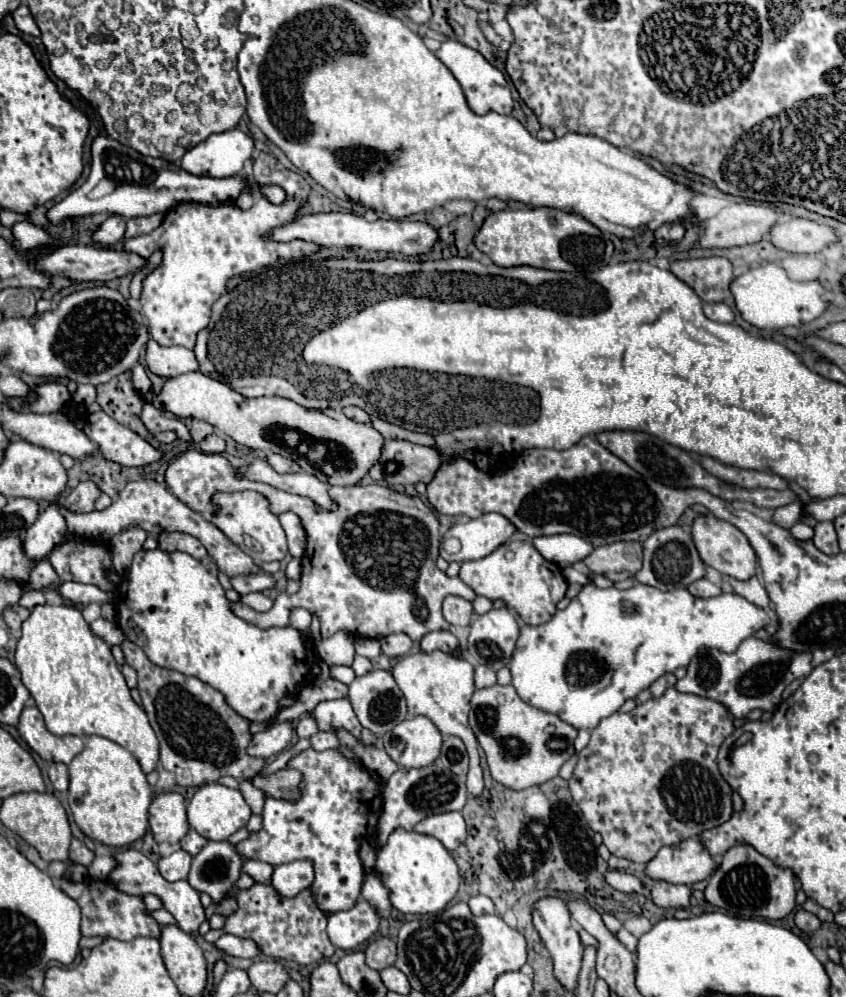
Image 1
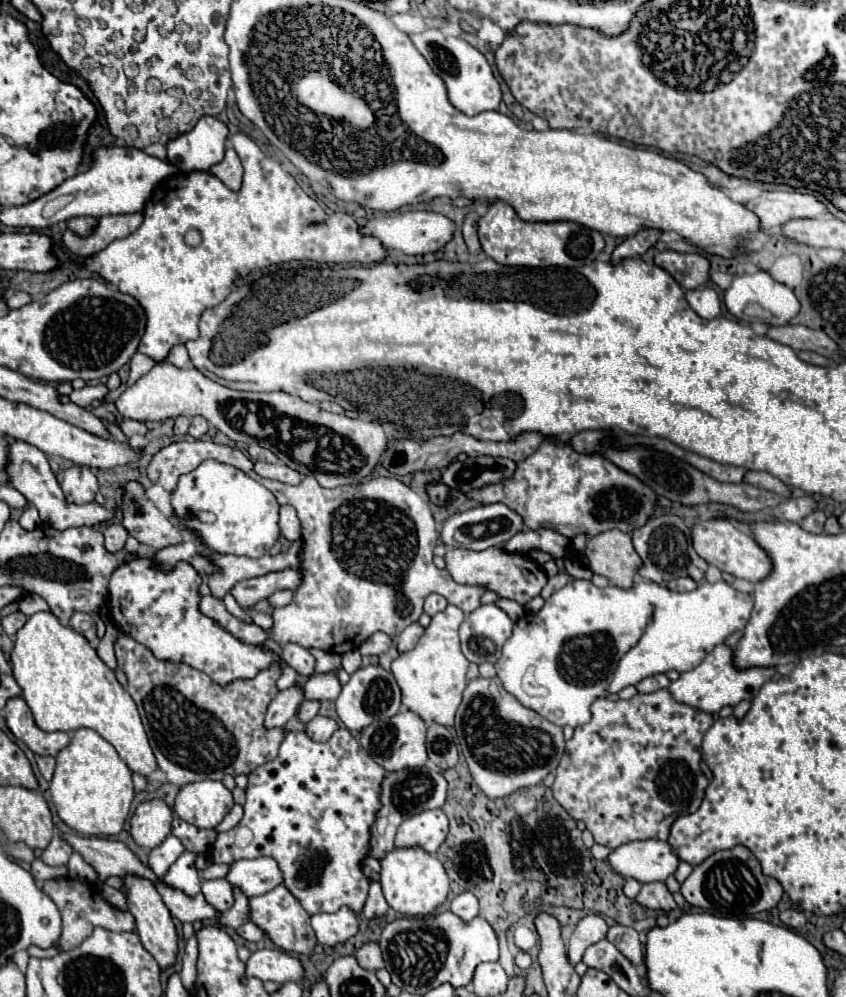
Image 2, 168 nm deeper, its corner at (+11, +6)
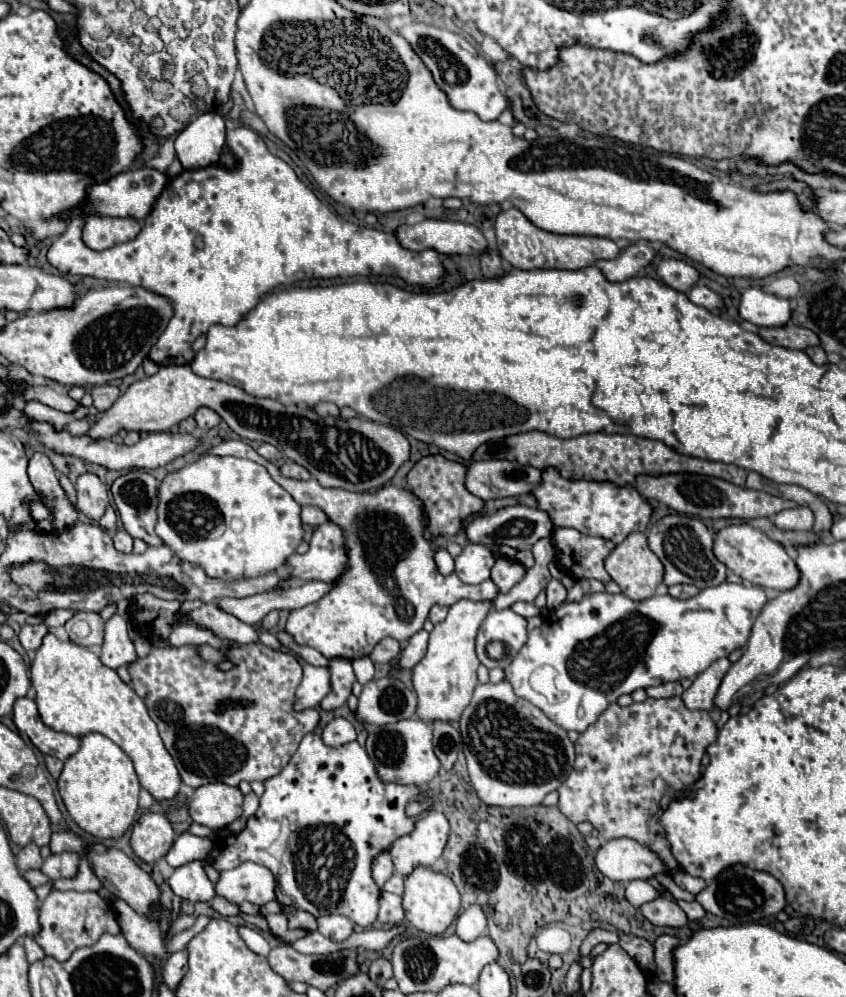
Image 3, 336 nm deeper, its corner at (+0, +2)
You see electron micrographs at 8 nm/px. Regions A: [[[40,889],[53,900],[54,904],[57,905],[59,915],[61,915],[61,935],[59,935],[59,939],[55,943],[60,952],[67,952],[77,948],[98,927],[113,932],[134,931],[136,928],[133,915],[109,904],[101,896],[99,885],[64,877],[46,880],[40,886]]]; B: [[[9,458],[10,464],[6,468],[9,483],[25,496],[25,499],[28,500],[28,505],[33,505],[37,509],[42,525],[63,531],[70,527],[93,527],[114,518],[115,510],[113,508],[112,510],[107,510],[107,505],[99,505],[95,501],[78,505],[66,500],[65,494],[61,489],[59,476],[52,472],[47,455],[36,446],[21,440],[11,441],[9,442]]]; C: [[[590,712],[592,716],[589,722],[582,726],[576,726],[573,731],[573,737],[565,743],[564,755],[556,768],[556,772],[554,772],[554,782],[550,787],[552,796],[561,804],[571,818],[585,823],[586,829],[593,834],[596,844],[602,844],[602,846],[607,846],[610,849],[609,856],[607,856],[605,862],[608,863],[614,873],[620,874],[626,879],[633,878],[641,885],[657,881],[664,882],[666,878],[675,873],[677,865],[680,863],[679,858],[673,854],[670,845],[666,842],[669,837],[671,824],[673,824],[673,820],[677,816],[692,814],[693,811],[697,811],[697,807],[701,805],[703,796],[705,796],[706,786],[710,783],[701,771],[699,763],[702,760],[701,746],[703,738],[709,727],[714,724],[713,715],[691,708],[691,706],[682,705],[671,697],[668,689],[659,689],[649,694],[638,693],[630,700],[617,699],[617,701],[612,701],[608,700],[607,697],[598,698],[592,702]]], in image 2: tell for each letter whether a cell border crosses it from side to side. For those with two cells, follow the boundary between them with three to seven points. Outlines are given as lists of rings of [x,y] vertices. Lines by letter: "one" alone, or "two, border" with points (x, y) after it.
A: one
B: one
C: two, border (665, 841), (651, 838), (634, 839), (621, 843), (610, 850)

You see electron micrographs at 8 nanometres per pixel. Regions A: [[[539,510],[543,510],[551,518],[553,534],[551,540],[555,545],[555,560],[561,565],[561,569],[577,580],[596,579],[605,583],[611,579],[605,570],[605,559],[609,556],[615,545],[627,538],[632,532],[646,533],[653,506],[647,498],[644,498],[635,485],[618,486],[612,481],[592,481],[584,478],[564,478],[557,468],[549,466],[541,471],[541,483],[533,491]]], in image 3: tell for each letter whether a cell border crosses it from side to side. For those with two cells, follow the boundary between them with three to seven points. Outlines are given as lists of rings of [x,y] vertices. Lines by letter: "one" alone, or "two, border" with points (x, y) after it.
A: two, border (555, 529), (565, 526), (573, 527), (582, 533), (609, 539), (615, 544)

